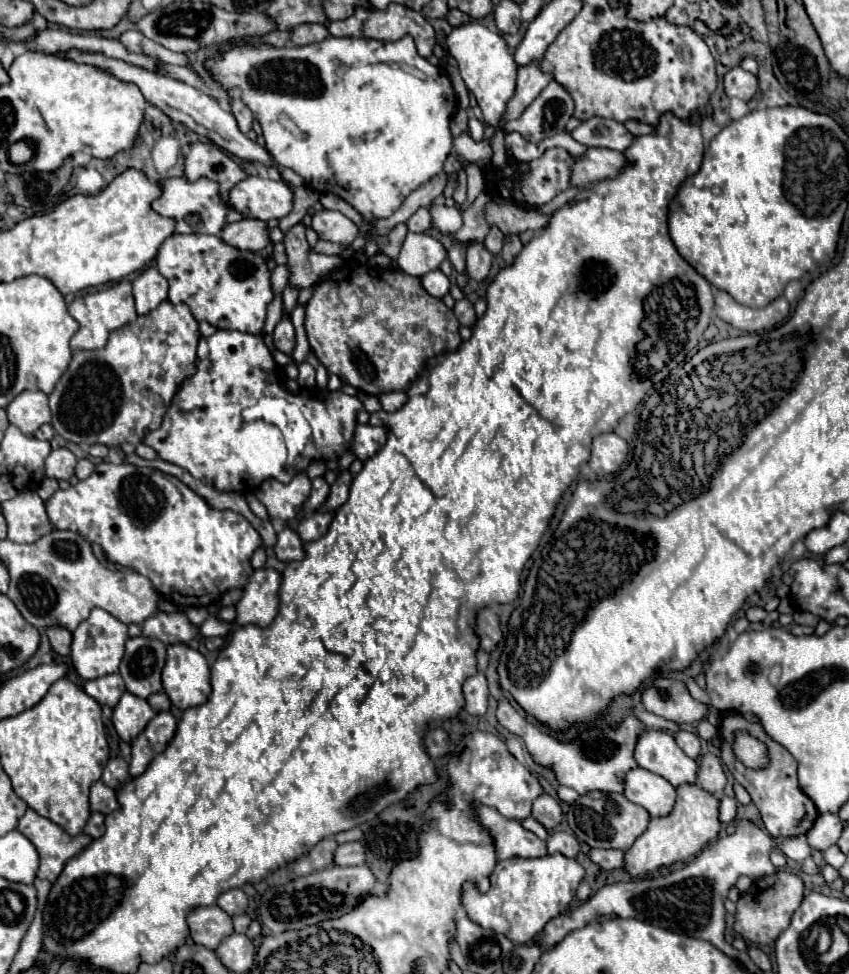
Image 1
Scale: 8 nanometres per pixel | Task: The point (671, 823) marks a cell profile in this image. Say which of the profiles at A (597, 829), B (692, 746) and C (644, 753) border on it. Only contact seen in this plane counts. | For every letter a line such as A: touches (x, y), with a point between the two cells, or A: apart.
A: touches (640, 835)
B: apart
C: touches (685, 782)

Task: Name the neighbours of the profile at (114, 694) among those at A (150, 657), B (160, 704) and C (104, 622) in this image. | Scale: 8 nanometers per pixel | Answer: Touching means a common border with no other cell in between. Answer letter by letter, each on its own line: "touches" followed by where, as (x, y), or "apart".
A: touches (122, 680)
B: apart
C: touches (102, 675)

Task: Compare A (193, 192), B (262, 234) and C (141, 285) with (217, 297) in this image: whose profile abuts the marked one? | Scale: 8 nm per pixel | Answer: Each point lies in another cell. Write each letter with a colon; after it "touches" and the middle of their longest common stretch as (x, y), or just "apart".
A: touches (197, 232)
B: touches (236, 246)
C: touches (164, 278)

